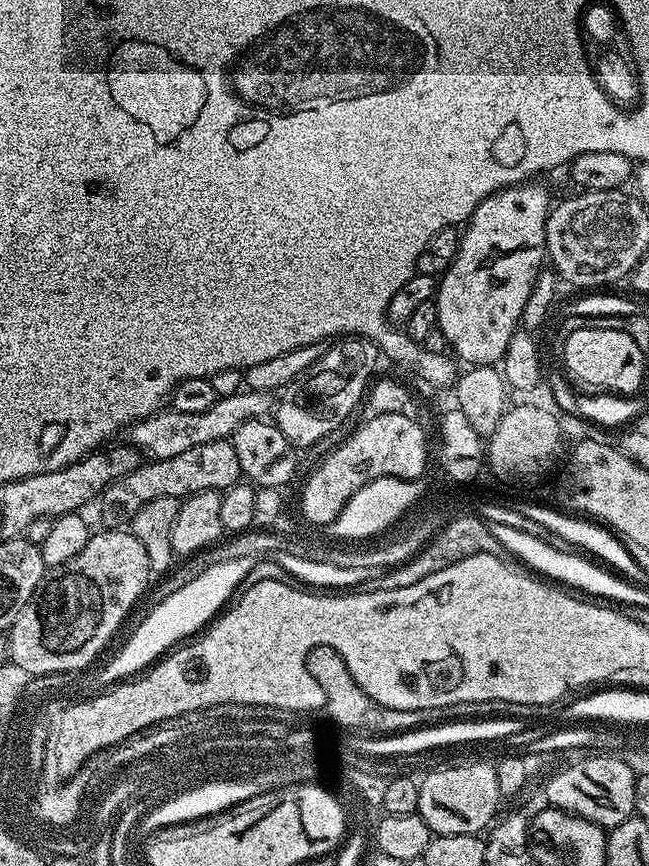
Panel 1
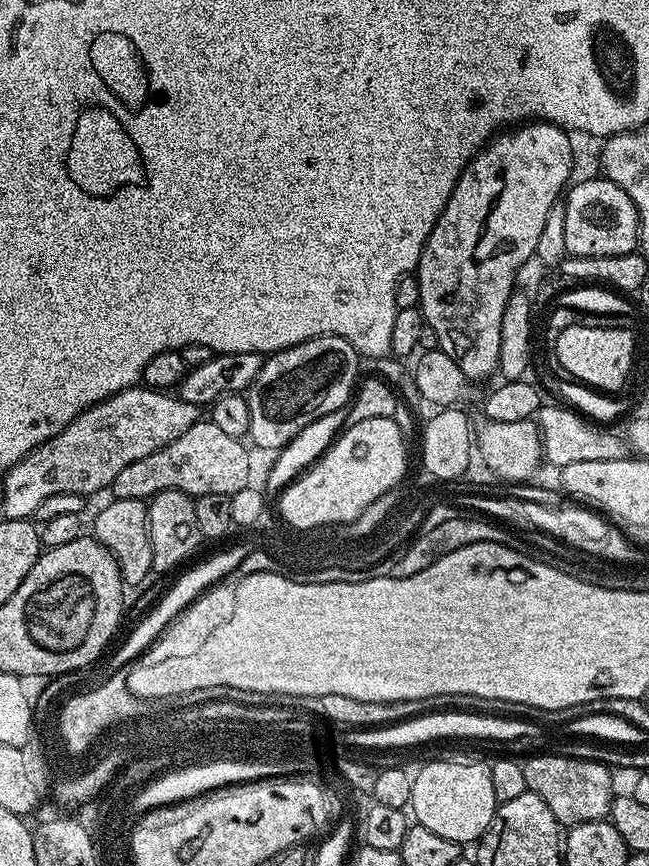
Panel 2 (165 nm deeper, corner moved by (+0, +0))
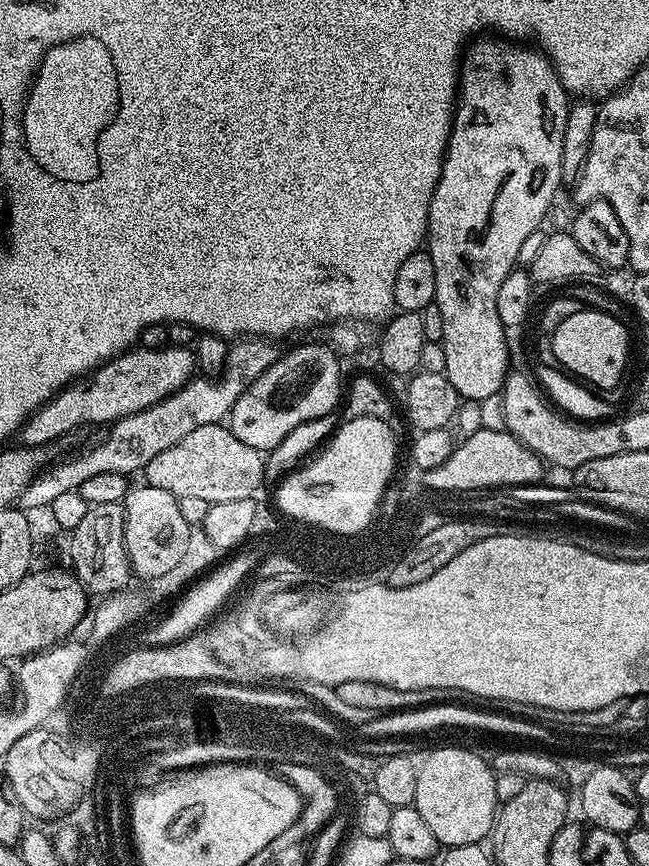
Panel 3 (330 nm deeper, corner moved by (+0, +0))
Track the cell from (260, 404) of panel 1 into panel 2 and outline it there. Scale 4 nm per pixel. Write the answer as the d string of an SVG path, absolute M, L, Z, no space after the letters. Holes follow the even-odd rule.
M137 386L135 388L128 388L125 392L114 394L108 400L102 401L101 404L96 404L93 408L88 408L81 416L76 416L72 420L70 426L66 430L62 430L53 440L48 441L47 444L38 446L26 458L18 461L14 467L6 473L3 473L2 480L4 480L4 512L2 512L5 520L27 520L35 517L36 511L46 501L46 498L51 498L56 494L76 494L85 498L92 498L95 492L111 489L114 478L118 478L120 471L130 466L132 462L138 462L140 458L146 458L148 454L154 454L158 450L162 450L164 446L170 446L170 442L174 442L174 438L182 438L182 434L186 434L188 430L202 419L201 409L195 404L186 402L180 399L179 395L173 394L168 390L157 390L147 386Z

